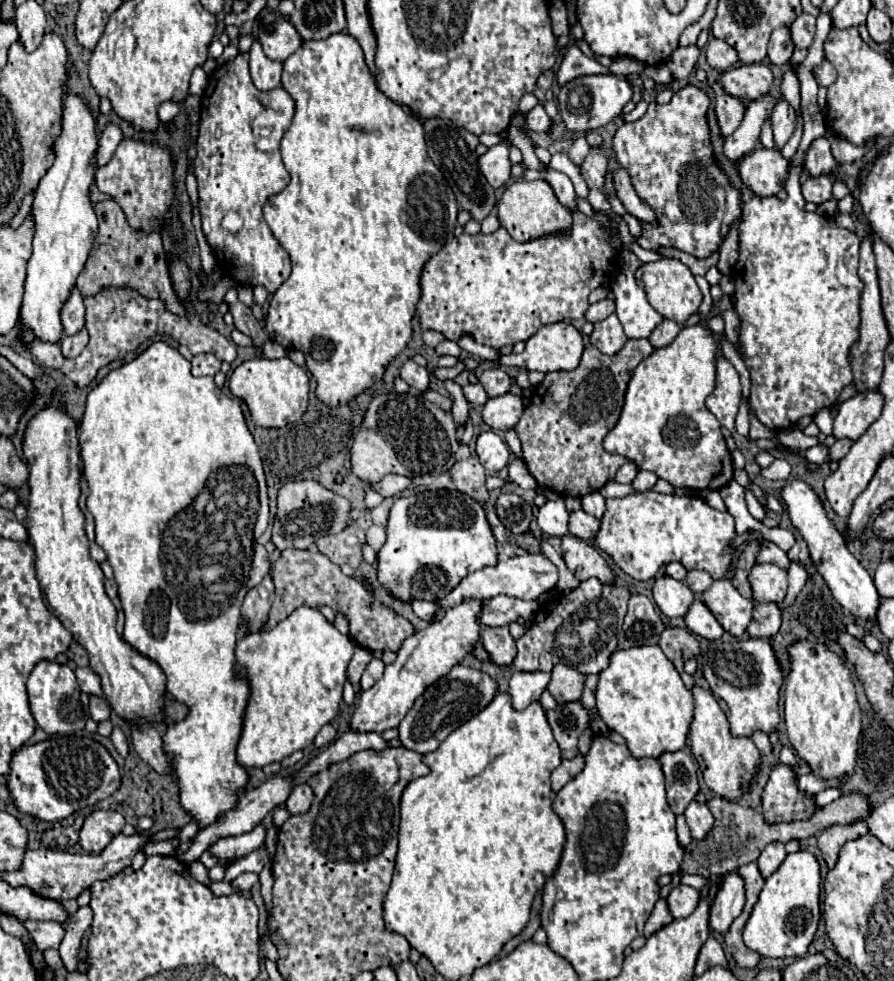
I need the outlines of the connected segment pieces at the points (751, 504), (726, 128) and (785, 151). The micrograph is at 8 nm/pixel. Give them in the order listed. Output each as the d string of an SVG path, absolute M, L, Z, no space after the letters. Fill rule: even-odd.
M746 488L746 494L744 494L744 498L746 498L746 504L748 504L748 510L750 510L750 514L752 514L756 520L762 520L766 514L764 514L764 508L762 508L762 504L760 504L760 502L758 502L758 498L754 496L754 492Z
M714 83L712 88L716 90L716 118L718 118L720 134L722 138L726 138L740 126L744 116L744 106L738 98L726 94L719 83Z
M798 112L798 124L796 124L796 130L794 130L794 134L792 134L792 138L786 142L786 146L780 150L780 154L786 158L786 160L790 160L794 154L796 154L796 148L798 148L798 144L800 144L800 138L802 138L802 112Z

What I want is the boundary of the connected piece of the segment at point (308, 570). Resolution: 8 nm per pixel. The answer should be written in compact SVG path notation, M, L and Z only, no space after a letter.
M284 550L282 556L272 564L270 570L272 582L276 586L276 600L270 610L270 620L264 630L272 630L280 620L284 620L288 614L292 614L298 606L330 606L332 610L340 610L350 620L350 638L372 650L372 652L398 652L400 644L414 634L414 628L408 620L394 614L392 610L384 608L378 600L370 596L370 592L356 582L354 578L346 576L340 566L332 564L324 554L312 552L312 550Z

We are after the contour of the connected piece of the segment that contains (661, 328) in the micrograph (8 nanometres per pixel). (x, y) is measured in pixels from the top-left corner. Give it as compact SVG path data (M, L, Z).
M662 320L662 322L652 330L652 334L650 334L648 340L650 340L650 344L652 344L654 348L664 348L664 346L672 344L672 340L678 336L680 330L682 330L680 324L672 322L672 320Z

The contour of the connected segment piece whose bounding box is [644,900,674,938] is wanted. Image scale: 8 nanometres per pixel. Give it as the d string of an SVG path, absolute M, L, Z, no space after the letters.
M658 900L658 902L656 902L656 906L654 906L652 916L650 916L650 918L648 918L648 922L646 922L644 936L646 936L646 938L648 938L648 936L652 936L656 930L660 930L662 926L670 924L672 920L674 920L674 918L672 918L672 914L670 914L670 910L668 910L666 902L664 902L664 900Z

